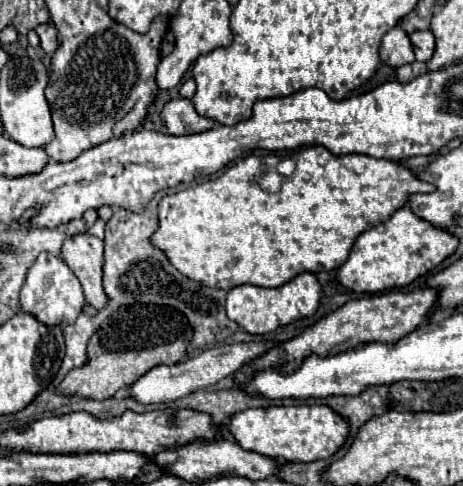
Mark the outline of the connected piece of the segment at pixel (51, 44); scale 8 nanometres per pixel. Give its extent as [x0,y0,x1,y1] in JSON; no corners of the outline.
[35,22,59,56]

